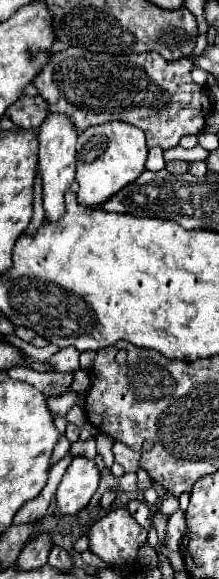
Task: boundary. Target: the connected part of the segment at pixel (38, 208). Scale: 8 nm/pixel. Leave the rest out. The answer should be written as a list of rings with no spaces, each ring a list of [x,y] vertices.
[[[37,171],[34,184],[34,201],[33,201],[34,214],[30,220],[30,226],[26,228],[26,234],[34,234],[38,230],[38,226],[42,224],[44,220],[44,209],[42,202],[42,184],[41,176]]]

